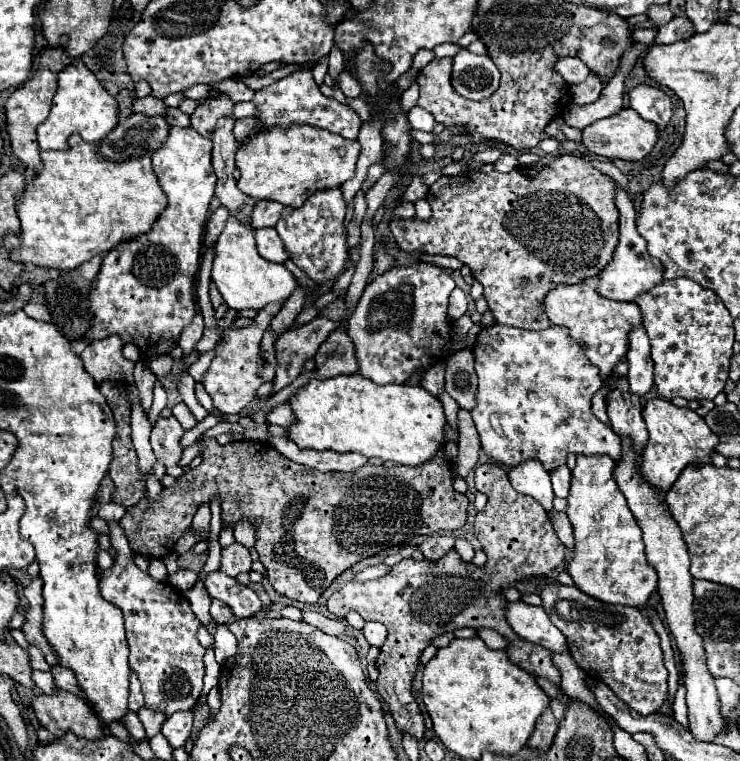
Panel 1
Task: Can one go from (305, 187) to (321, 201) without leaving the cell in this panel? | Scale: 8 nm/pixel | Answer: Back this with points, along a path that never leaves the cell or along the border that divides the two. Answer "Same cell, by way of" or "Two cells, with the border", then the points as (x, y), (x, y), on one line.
Two cells, with the border (285, 207), (298, 208), (303, 206), (304, 202), (309, 200), (312, 194), (315, 194), (317, 191), (340, 188)

